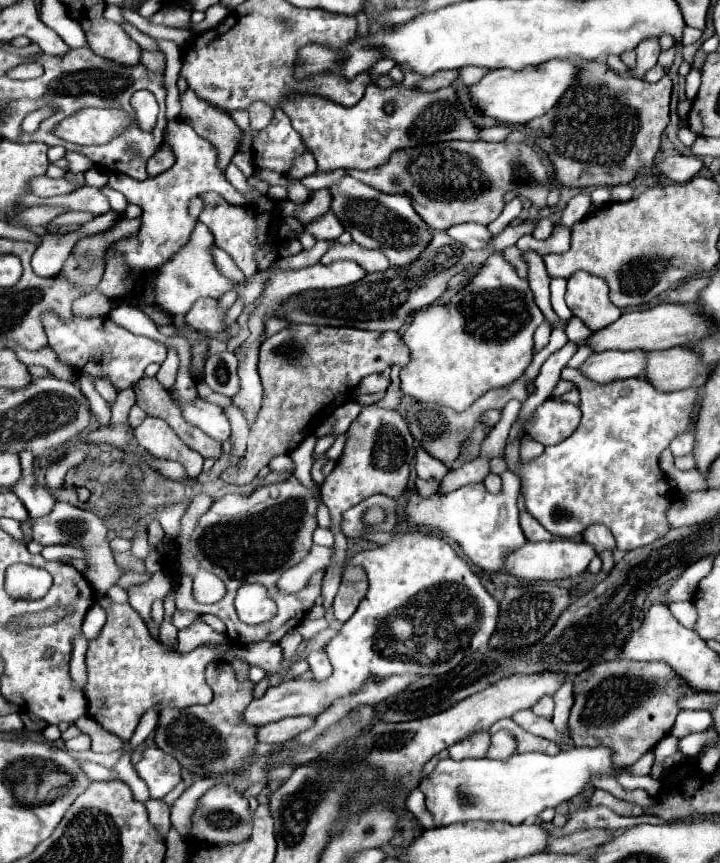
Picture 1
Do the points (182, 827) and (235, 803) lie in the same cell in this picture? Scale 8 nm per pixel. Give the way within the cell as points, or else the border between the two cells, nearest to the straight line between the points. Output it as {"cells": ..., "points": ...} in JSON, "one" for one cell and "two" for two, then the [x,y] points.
{"cells":"two","points":[[187,838],[192,826],[191,816],[195,811],[199,798],[207,790],[223,784]]}

